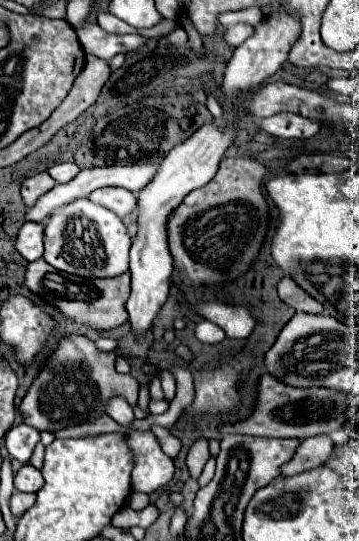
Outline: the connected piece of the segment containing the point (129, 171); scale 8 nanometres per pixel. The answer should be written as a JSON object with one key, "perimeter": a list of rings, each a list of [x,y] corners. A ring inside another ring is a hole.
{"perimeter":[[[139,161],[139,163],[131,163],[131,165],[105,165],[105,167],[83,169],[73,181],[69,181],[65,185],[55,185],[31,209],[27,209],[27,221],[45,223],[45,219],[51,217],[53,209],[57,209],[61,205],[67,205],[69,201],[75,201],[75,199],[81,199],[81,197],[89,197],[91,191],[101,189],[101,187],[123,187],[123,189],[129,189],[129,191],[137,193],[137,191],[143,189],[143,185],[149,183],[149,177],[153,177],[153,173],[157,173],[157,163],[151,163],[151,161]]]}

